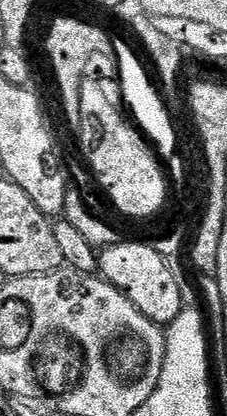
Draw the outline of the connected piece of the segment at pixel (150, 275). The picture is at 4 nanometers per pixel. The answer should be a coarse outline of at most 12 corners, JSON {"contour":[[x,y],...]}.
{"contour":[[112,244],[98,272],[150,322],[186,307],[159,247]]}

